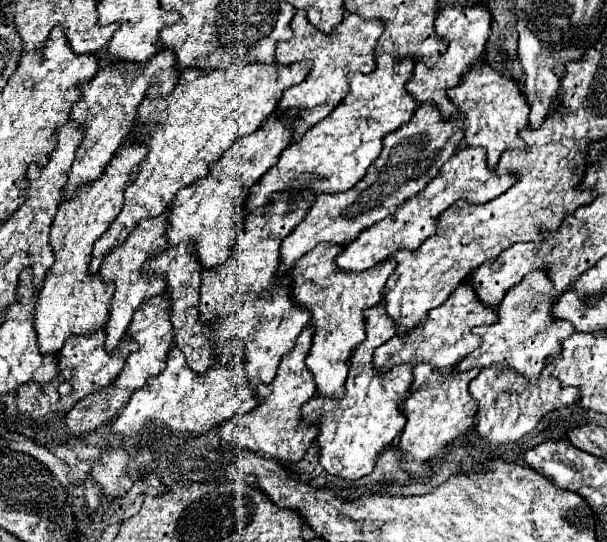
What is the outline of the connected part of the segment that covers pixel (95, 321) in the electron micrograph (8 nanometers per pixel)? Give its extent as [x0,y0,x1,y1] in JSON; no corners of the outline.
[34,144,146,356]

